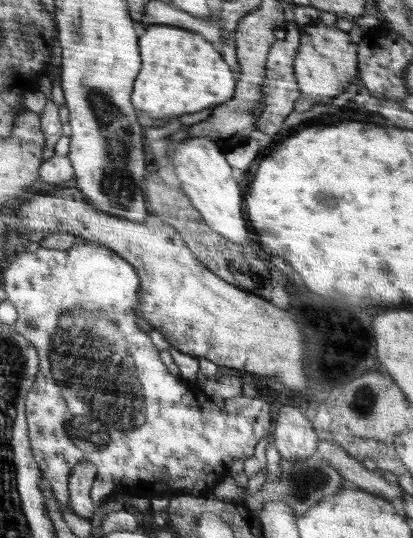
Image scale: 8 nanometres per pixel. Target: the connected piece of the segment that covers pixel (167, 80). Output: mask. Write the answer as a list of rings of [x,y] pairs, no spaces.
[[[170,25],[150,26],[139,40],[144,70],[140,70],[140,78],[136,78],[136,94],[132,94],[131,101],[152,118],[174,120],[182,114],[230,101],[230,96],[234,96],[237,80],[230,66],[210,41],[196,31]]]

